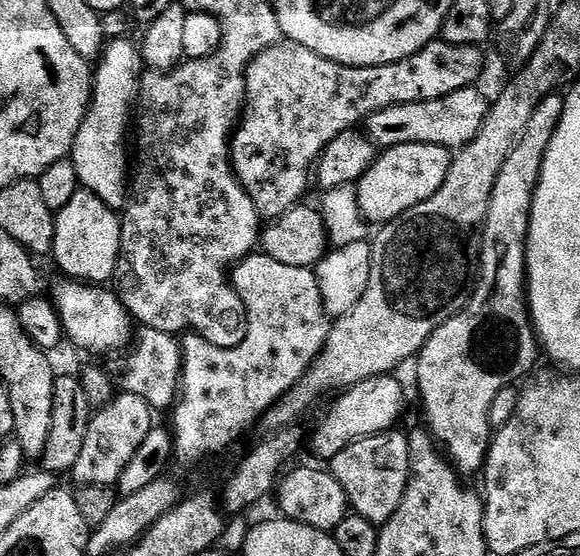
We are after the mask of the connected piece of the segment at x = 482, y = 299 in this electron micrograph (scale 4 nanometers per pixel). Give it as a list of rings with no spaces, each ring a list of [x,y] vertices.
[[[553,95],[544,98],[534,111],[525,133],[517,143],[516,149],[506,159],[494,183],[488,208],[488,223],[484,231],[482,280],[475,297],[472,298],[472,304],[460,316],[451,317],[445,325],[438,327],[438,331],[434,331],[434,335],[420,350],[418,360],[415,362],[416,381],[420,384],[420,397],[424,400],[424,411],[428,415],[427,426],[438,437],[439,435],[442,437],[441,444],[444,443],[448,447],[447,454],[454,462],[455,468],[460,471],[483,470],[488,446],[494,436],[491,417],[492,404],[495,403],[496,396],[507,385],[520,380],[523,382],[537,368],[535,365],[538,334],[532,324],[526,300],[526,242],[532,197],[536,194],[536,185],[540,182],[540,168],[563,110],[564,97]]]

